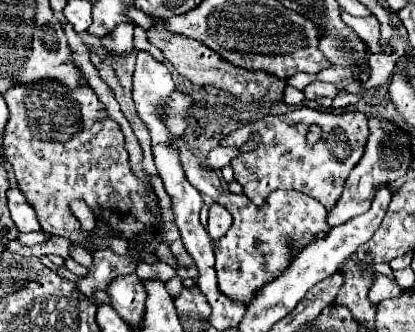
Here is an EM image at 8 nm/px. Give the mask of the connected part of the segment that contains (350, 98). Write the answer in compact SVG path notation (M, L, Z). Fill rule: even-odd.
M339 91L337 97L333 99L333 107L335 107L335 109L343 109L343 107L347 107L347 105L355 105L357 101L359 101L357 95L351 95L351 93L347 93L347 91Z

